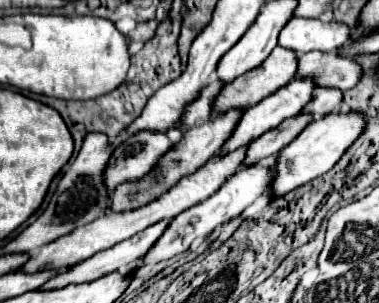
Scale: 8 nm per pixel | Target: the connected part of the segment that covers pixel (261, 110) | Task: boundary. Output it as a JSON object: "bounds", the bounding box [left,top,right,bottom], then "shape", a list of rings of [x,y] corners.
{"bounds":[218,79,314,155],"shape":[[[294,79],[294,81],[290,81],[286,87],[282,87],[280,91],[276,91],[274,95],[270,95],[270,97],[262,99],[260,103],[256,103],[254,107],[246,109],[246,113],[242,113],[238,125],[234,127],[234,135],[230,135],[230,137],[226,139],[226,143],[222,145],[222,149],[218,151],[218,155],[228,155],[230,151],[236,151],[238,147],[246,147],[246,145],[250,145],[254,139],[258,139],[260,135],[264,135],[266,131],[278,127],[284,119],[298,115],[300,109],[310,101],[312,91],[314,91],[314,85],[312,85],[310,79]]]}

